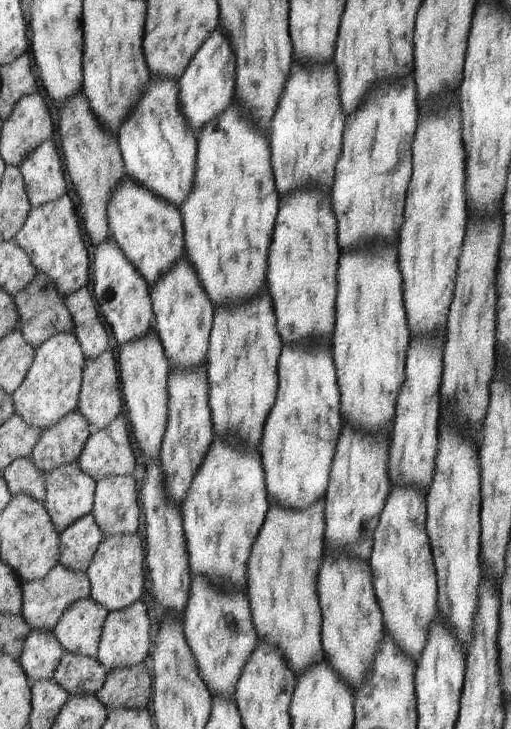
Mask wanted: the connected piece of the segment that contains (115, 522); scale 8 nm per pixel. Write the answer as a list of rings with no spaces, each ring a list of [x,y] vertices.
[[[135,475],[103,477],[96,486],[93,516],[107,537],[137,534],[141,506]]]

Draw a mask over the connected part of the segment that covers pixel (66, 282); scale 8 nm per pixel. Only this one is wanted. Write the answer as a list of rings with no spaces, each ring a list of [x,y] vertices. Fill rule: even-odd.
[[[63,195],[42,207],[34,206],[27,217],[26,225],[14,239],[30,254],[39,274],[50,278],[63,298],[82,288],[89,288],[89,282],[92,282],[92,278],[89,278],[89,262],[92,260],[89,260],[89,250],[81,232],[81,222],[75,212],[75,204],[68,195]]]

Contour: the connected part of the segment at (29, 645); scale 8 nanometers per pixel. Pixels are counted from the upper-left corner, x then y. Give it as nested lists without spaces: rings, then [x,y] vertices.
[[[32,630],[19,661],[31,685],[53,679],[64,653],[64,646],[54,631]]]

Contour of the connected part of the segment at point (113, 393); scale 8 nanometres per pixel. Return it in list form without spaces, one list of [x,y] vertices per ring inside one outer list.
[[[105,352],[98,359],[87,360],[80,397],[80,413],[97,428],[107,428],[123,412],[123,397],[119,384],[119,370],[115,366],[115,356]]]

